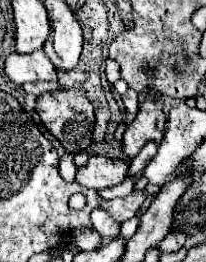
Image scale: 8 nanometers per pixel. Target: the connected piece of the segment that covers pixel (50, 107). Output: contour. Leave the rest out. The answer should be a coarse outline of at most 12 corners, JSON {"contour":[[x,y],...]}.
{"contour":[[77,90],[37,98],[43,126],[77,154],[91,146],[95,114]]}

